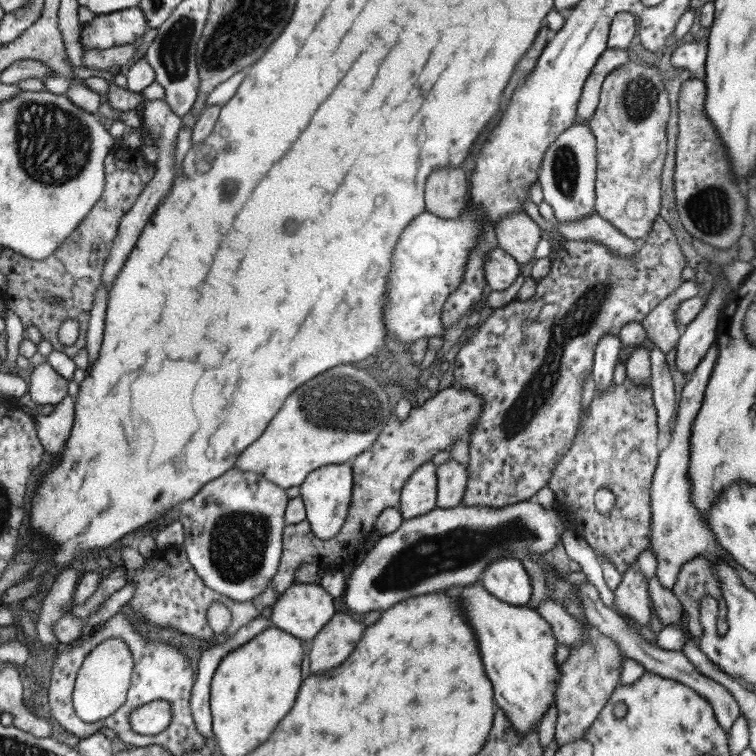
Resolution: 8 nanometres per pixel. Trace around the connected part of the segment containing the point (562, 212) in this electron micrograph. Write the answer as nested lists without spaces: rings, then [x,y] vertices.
[[[575,121],[557,135],[540,160],[537,174],[542,200],[552,208],[557,222],[583,219],[594,210],[596,141],[587,121]]]

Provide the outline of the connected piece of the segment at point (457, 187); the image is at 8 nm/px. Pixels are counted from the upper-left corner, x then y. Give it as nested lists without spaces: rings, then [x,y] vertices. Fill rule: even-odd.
[[[461,166],[435,167],[435,171],[431,171],[425,179],[425,211],[443,219],[455,219],[468,203],[465,194],[467,180]]]

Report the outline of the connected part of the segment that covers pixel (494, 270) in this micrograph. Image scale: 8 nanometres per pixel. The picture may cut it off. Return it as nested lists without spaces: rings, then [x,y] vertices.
[[[499,247],[487,252],[483,271],[485,271],[486,285],[491,290],[505,290],[519,276],[518,262]]]

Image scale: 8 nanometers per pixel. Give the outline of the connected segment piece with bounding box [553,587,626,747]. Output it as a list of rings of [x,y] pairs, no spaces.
[[[575,587],[569,594],[565,594],[562,606],[569,616],[573,616],[581,629],[587,632],[587,637],[579,645],[571,645],[569,655],[559,665],[554,704],[557,714],[553,732],[557,747],[581,738],[581,735],[591,726],[613,689],[619,685],[621,662],[626,659],[611,637],[599,633],[595,626],[588,624]]]

